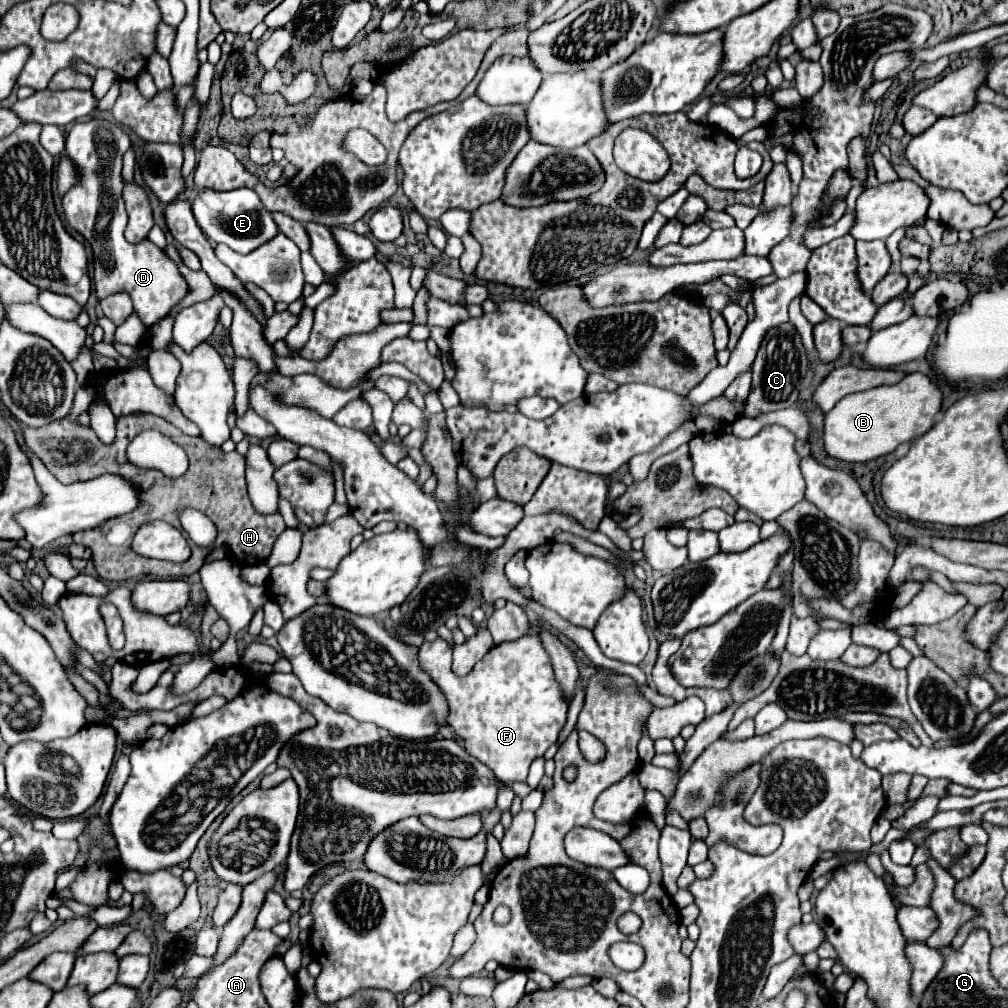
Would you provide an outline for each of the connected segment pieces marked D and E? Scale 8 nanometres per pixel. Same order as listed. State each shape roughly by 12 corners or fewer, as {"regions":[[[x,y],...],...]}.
{"regions":[[[77,123],[67,223],[93,247],[95,291],[127,291],[151,327],[189,293],[151,241],[123,237],[129,137]],[[203,189],[197,225],[237,253],[279,235],[253,189]]]}

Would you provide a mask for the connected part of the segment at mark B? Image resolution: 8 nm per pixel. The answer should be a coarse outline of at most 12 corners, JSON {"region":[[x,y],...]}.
{"region":[[923,373],[843,397],[829,457],[861,463],[927,433],[941,391]]}

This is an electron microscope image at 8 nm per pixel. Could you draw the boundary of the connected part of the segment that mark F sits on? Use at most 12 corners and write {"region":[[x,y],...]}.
{"region":[[535,633],[465,677],[441,637],[419,661],[475,757],[525,781],[569,697]]}

